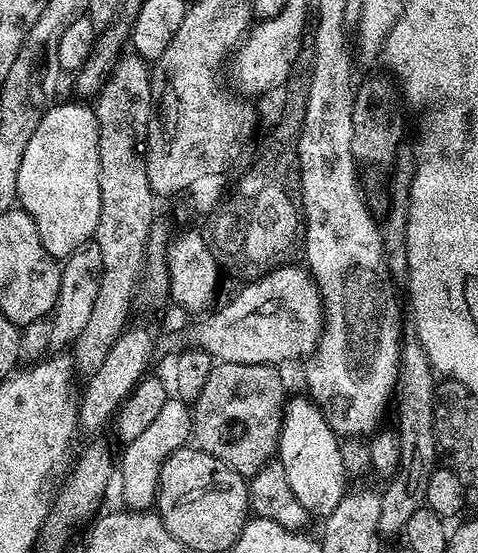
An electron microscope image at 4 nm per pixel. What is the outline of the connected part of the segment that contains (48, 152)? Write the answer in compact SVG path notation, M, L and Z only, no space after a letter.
M54 103L53 107L46 110L43 118L39 122L39 127L35 129L35 134L31 134L31 142L27 142L27 150L23 150L23 162L19 162L19 178L17 179L17 199L19 207L35 222L35 230L39 230L39 242L43 242L43 250L55 258L69 256L79 246L90 243L96 237L99 226L99 126L97 125L97 113L92 107L85 104L61 104Z

